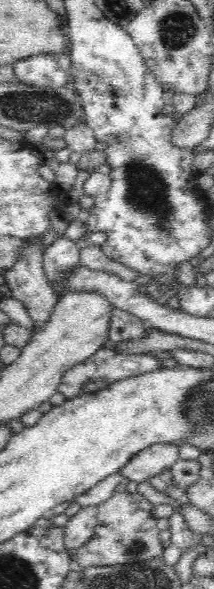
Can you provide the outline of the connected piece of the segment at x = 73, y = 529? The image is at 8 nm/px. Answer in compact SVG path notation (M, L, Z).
M86 506L68 520L65 526L65 545L71 555L92 538L96 530L97 517L98 506Z

